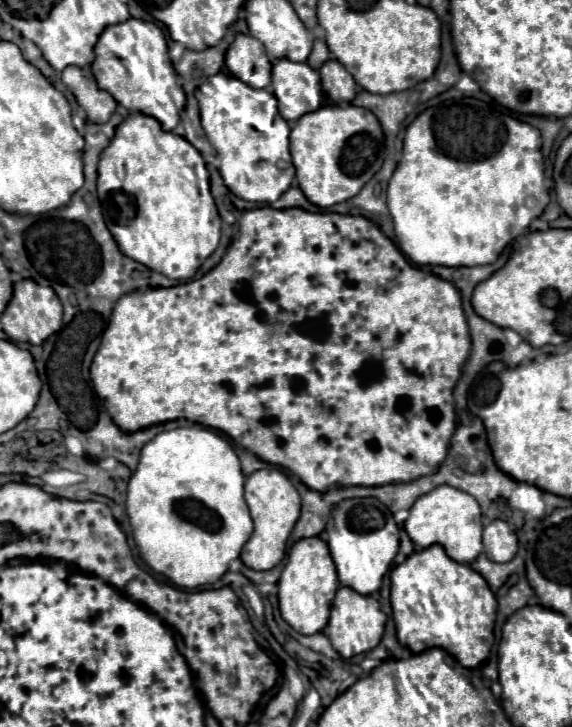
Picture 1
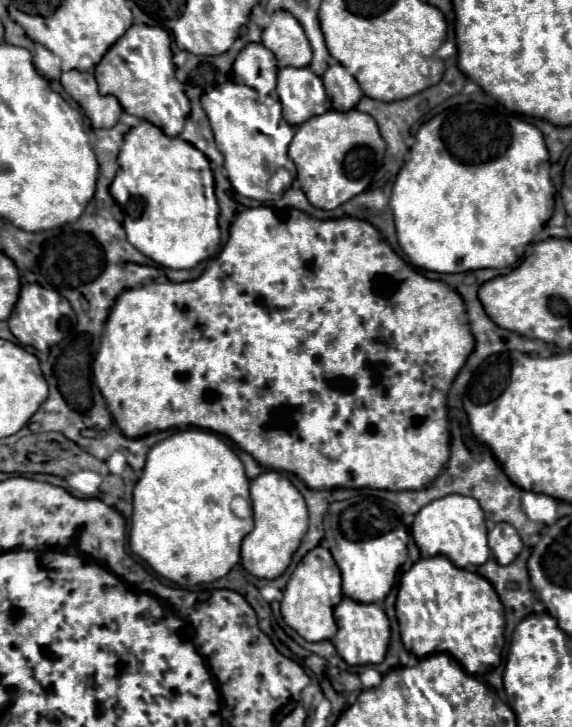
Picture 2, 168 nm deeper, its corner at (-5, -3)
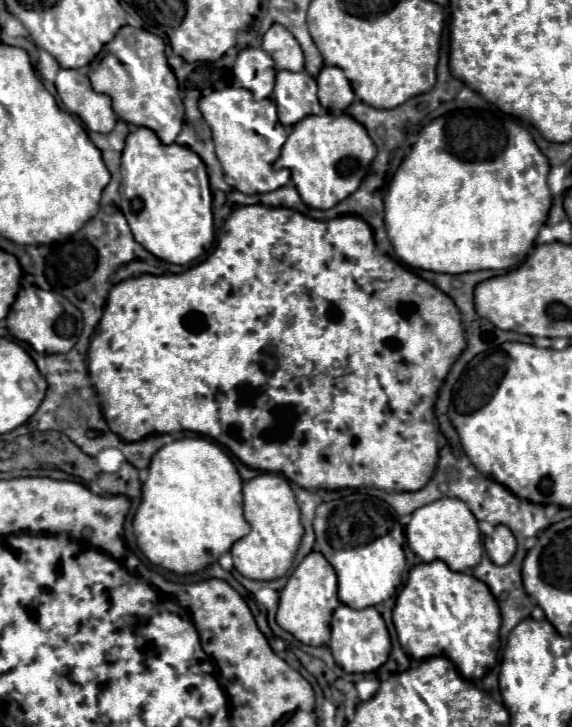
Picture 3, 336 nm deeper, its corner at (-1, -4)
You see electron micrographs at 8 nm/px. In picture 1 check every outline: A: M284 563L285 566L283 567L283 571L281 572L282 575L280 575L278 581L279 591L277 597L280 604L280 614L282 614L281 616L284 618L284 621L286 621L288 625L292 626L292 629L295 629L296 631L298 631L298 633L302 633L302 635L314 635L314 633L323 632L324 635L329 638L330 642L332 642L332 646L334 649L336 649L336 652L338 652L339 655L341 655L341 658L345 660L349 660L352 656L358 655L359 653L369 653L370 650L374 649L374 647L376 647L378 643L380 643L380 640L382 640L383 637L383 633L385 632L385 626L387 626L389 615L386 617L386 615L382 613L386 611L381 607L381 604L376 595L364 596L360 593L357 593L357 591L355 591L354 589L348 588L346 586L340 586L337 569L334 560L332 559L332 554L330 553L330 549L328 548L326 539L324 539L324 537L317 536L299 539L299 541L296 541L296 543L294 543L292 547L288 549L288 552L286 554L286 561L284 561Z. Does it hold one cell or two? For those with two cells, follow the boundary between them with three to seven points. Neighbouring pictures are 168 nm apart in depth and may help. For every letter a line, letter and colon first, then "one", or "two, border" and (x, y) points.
A: two, border (339, 585), (330, 604), (328, 619), (323, 627), (323, 631)

